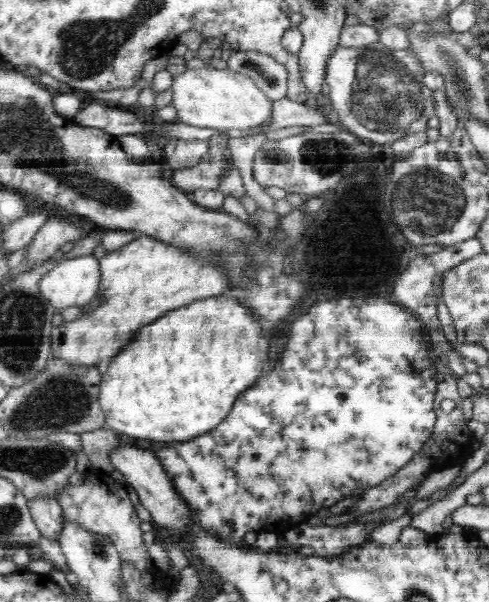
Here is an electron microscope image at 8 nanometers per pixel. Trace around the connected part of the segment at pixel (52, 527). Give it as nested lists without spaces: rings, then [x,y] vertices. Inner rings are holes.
[[[36,497],[36,499],[28,499],[27,505],[42,535],[46,539],[56,541],[56,537],[60,535],[58,531],[62,531],[65,521],[62,508],[56,499]]]

